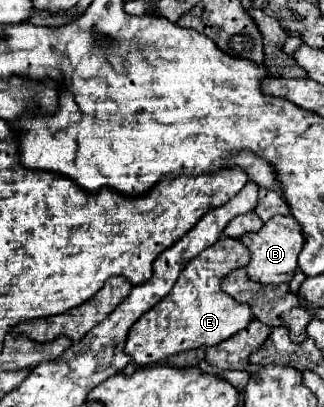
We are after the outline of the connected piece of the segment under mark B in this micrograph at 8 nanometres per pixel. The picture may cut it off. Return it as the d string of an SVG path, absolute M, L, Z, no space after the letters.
M274 216L270 218L258 232L250 232L244 238L240 238L244 246L250 248L252 260L246 266L250 278L260 284L282 284L290 282L294 276L294 270L298 268L298 254L304 246L304 234L298 222L292 216Z

